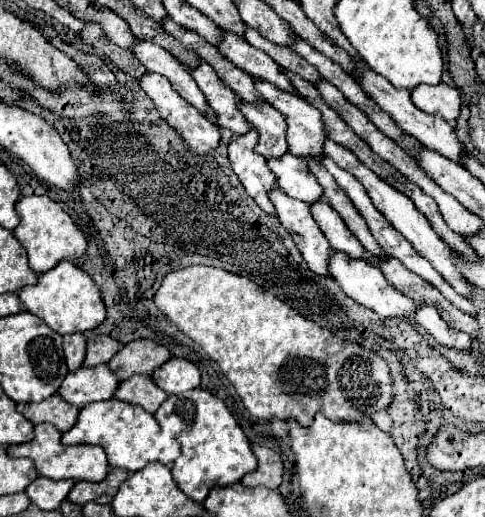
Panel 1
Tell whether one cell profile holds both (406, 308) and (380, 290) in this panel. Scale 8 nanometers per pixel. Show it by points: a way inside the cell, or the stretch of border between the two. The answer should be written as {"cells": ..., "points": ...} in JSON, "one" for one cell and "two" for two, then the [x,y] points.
{"cells":"one","points":[[393,299]]}

